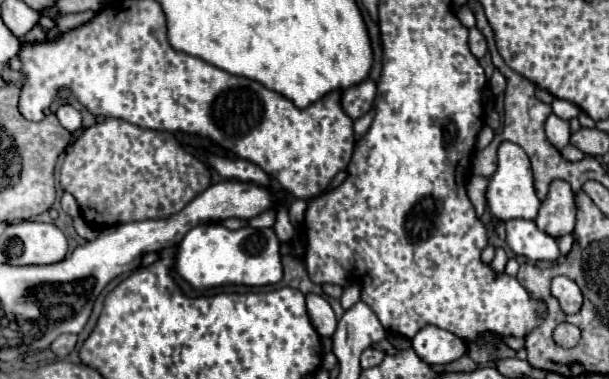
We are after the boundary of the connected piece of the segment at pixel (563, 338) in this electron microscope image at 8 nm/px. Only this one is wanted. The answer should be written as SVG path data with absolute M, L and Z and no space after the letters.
M560 324L560 326L556 326L556 330L554 330L554 340L560 344L560 346L564 346L564 348L572 348L572 346L576 346L578 344L578 340L580 340L580 330L574 326L574 324Z

